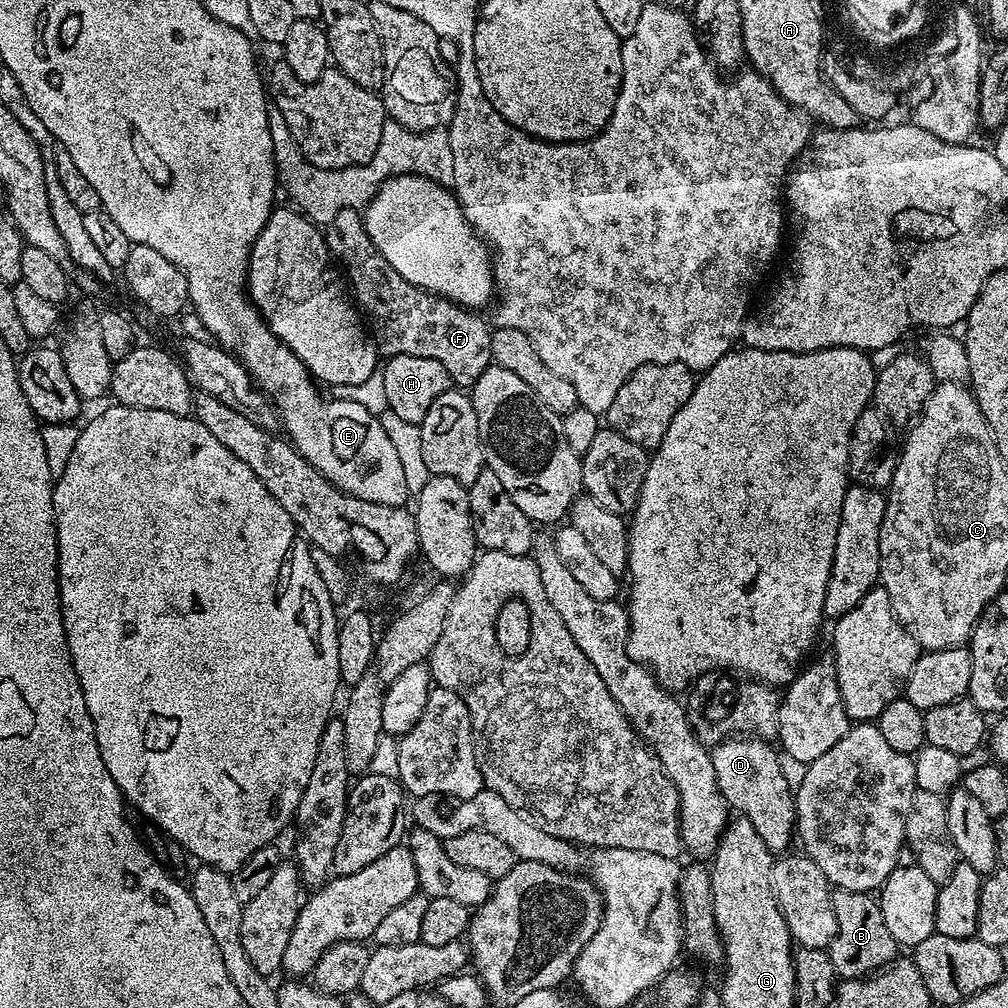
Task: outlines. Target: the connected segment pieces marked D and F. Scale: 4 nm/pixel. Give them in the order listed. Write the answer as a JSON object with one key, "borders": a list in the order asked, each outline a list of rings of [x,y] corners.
{"borders":[[[[729,738],[719,741],[711,754],[714,778],[729,809],[754,825],[754,834],[766,842],[772,853],[784,854],[789,851],[788,843],[794,840],[796,831],[796,798],[794,789],[782,775],[781,753],[772,747],[767,740]]],[[[357,209],[338,210],[335,218],[326,226],[326,239],[328,251],[333,257],[341,265],[344,263],[346,267],[356,271],[352,276],[352,284],[350,280],[350,288],[354,293],[355,303],[370,321],[370,335],[376,342],[379,355],[387,358],[398,354],[414,354],[418,358],[434,358],[434,362],[442,362],[442,366],[446,366],[449,381],[457,389],[471,389],[472,383],[493,363],[490,351],[493,329],[490,324],[488,328],[487,322],[475,311],[463,308],[461,304],[453,304],[445,296],[435,296],[433,292],[426,292],[402,278],[402,274],[398,274],[398,270],[394,270],[390,262],[386,262],[386,258],[382,258],[380,251],[372,244],[370,234],[364,229],[363,215]]]]}

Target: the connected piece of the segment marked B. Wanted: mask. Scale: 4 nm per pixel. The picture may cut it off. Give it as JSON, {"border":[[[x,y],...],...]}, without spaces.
{"border":[[[836,888],[832,893],[832,905],[837,930],[826,951],[837,977],[867,976],[897,959],[896,939],[894,934],[890,934],[890,929],[886,927],[886,918],[882,918],[880,901],[875,895]]]}

